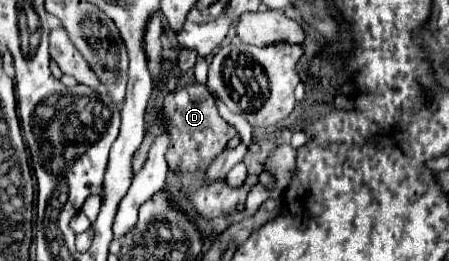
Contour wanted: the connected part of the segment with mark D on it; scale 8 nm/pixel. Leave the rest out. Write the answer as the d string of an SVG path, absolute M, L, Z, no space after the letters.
M190 83L190 85L176 87L172 93L166 95L166 99L162 103L162 109L160 109L160 115L164 115L164 117L160 117L160 121L152 121L152 125L146 127L144 143L134 153L134 159L132 159L134 173L138 173L140 167L146 163L148 151L150 151L154 139L158 135L168 135L170 137L170 145L168 145L168 151L166 151L168 169L172 173L180 175L180 185L182 185L180 191L184 193L186 201L190 205L194 205L194 211L200 217L214 219L214 217L220 217L224 213L234 211L238 203L244 203L250 187L258 182L258 175L248 175L240 189L228 187L224 183L224 179L218 179L218 181L212 181L212 183L204 181L206 167L214 161L214 157L218 153L224 151L226 141L230 141L236 135L236 129L218 115L214 95L200 83Z

